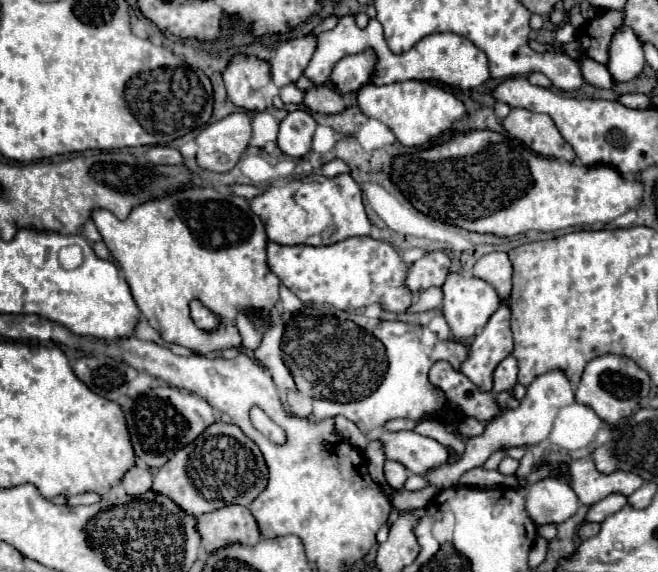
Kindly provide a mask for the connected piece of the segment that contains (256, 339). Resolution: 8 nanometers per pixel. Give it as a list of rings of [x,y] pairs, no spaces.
[[[238,313],[236,317],[236,327],[240,331],[240,337],[242,337],[242,345],[246,349],[256,349],[260,345],[260,333],[254,329],[254,325],[250,323],[248,315],[246,313]]]

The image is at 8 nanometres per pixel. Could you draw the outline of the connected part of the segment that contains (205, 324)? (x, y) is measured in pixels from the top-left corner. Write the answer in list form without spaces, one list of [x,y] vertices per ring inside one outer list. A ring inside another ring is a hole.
[[[194,299],[190,303],[190,317],[194,321],[194,325],[202,331],[208,331],[208,333],[214,333],[218,327],[220,327],[220,319],[206,307],[202,305],[198,299]]]

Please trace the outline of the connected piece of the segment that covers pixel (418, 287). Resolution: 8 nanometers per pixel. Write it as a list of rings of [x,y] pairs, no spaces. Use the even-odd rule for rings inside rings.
[[[444,251],[426,253],[422,259],[410,265],[404,285],[412,295],[420,295],[434,285],[442,285],[448,277],[448,269],[450,257]]]

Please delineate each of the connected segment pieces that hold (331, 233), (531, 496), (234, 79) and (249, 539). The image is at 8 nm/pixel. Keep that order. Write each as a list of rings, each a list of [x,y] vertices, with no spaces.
[[[338,175],[338,177],[304,177],[304,179],[292,179],[280,185],[266,187],[264,193],[250,199],[252,211],[264,221],[268,239],[278,245],[332,245],[338,241],[344,241],[348,237],[360,237],[368,235],[372,229],[372,223],[368,221],[362,193],[358,189],[358,183],[350,175]]]
[[[540,479],[526,487],[524,509],[528,509],[528,517],[538,527],[564,523],[578,511],[578,505],[580,501],[572,487],[560,479]]]
[[[248,53],[232,55],[222,71],[224,87],[230,101],[246,111],[264,111],[262,89],[272,81],[270,63]]]
[[[228,505],[224,509],[200,515],[198,531],[208,553],[230,543],[254,545],[262,539],[254,515],[242,505]]]

